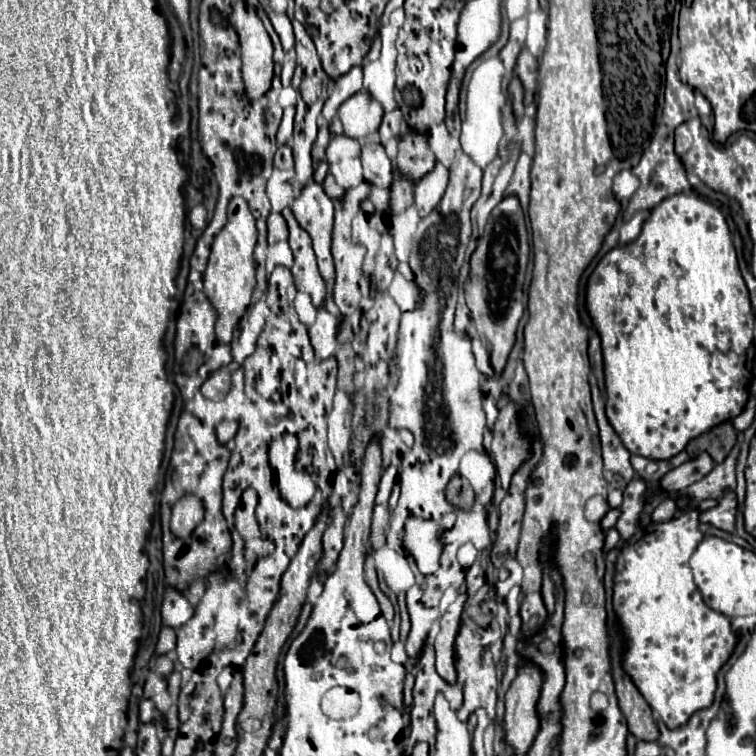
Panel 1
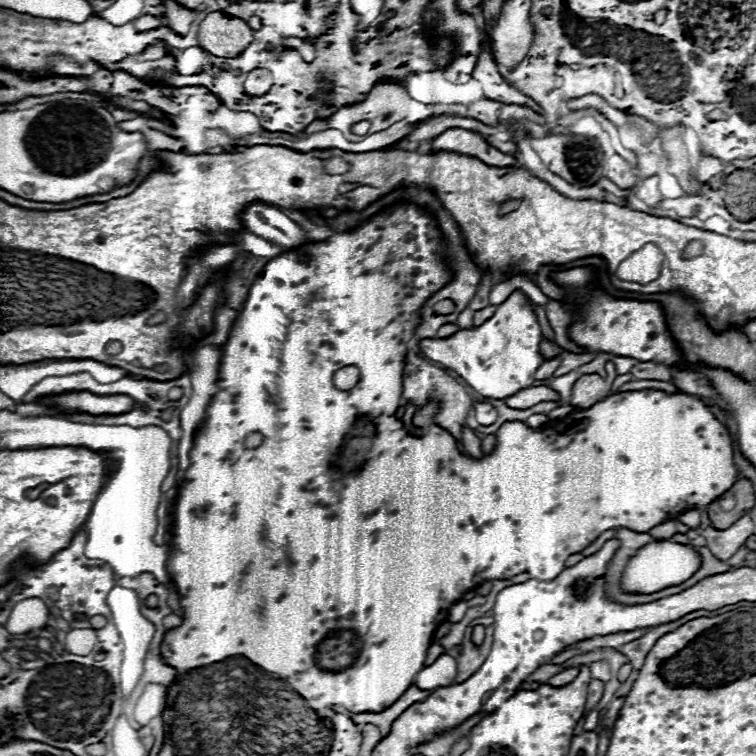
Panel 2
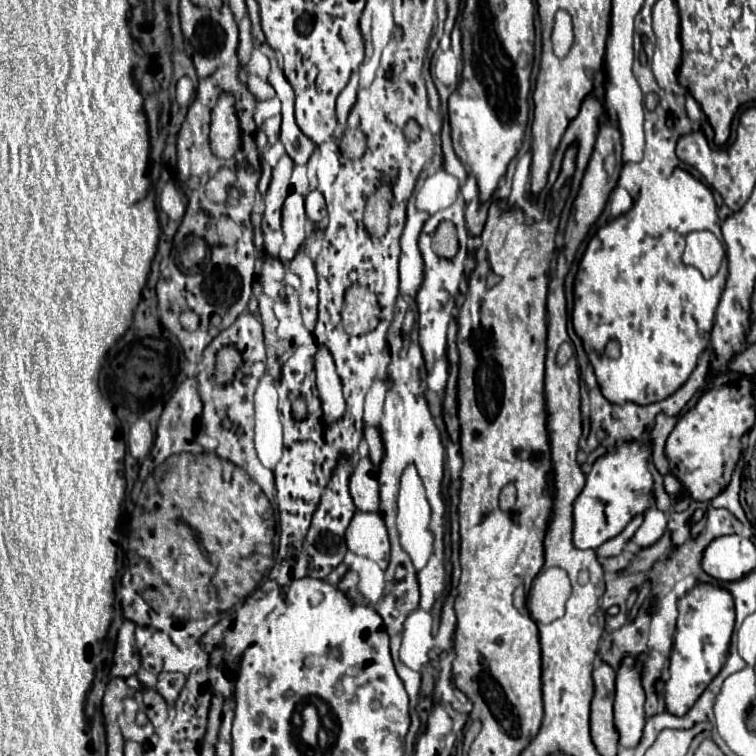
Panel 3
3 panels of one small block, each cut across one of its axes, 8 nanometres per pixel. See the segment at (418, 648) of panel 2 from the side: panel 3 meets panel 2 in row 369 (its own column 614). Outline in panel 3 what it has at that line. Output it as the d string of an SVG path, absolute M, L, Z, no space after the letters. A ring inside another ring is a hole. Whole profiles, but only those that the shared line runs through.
M676 168L668 178L644 184L632 210L602 226L588 242L574 284L576 302L572 324L584 342L602 394L612 404L652 404L668 398L668 392L676 392L688 380L710 342L714 312L724 290L728 266L724 260L718 274L706 280L696 268L682 264L684 240L694 230L710 230L722 240L720 218L710 188L686 170ZM610 340L620 344L618 358L606 356L606 344Z

